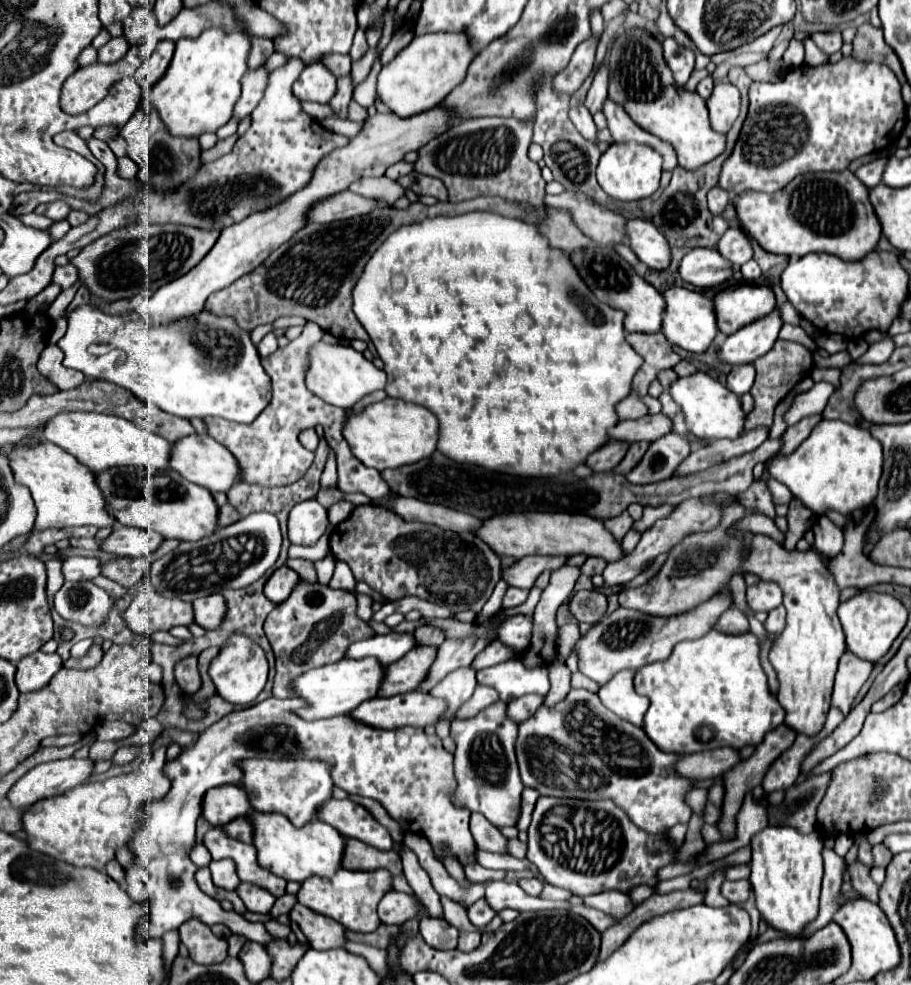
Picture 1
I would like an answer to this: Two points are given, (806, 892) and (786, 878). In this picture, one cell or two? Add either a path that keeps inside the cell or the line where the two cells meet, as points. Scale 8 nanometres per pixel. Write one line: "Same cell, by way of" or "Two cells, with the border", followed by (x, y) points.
Same cell, by way of (791, 892)

